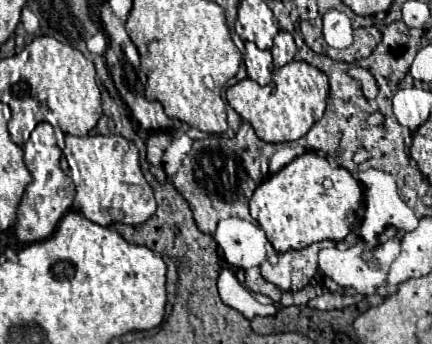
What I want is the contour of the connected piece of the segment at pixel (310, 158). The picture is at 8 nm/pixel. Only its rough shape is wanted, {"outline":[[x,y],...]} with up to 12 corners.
{"outline":[[304,152],[250,198],[274,250],[344,240],[362,188]]}

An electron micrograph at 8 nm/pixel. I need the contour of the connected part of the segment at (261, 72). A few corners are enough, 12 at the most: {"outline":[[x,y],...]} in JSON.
{"outline":[[246,42],[244,64],[260,86],[272,78],[272,54]]}

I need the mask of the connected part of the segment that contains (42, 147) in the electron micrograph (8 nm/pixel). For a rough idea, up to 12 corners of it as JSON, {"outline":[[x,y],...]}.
{"outline":[[40,122],[22,146],[32,174],[18,206],[16,236],[52,236],[72,208],[62,172],[65,134]]}

